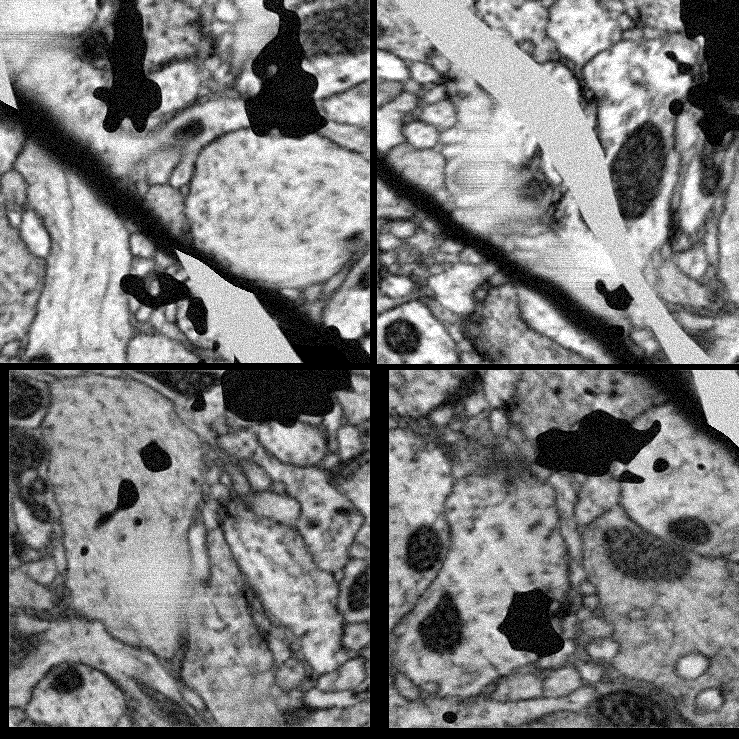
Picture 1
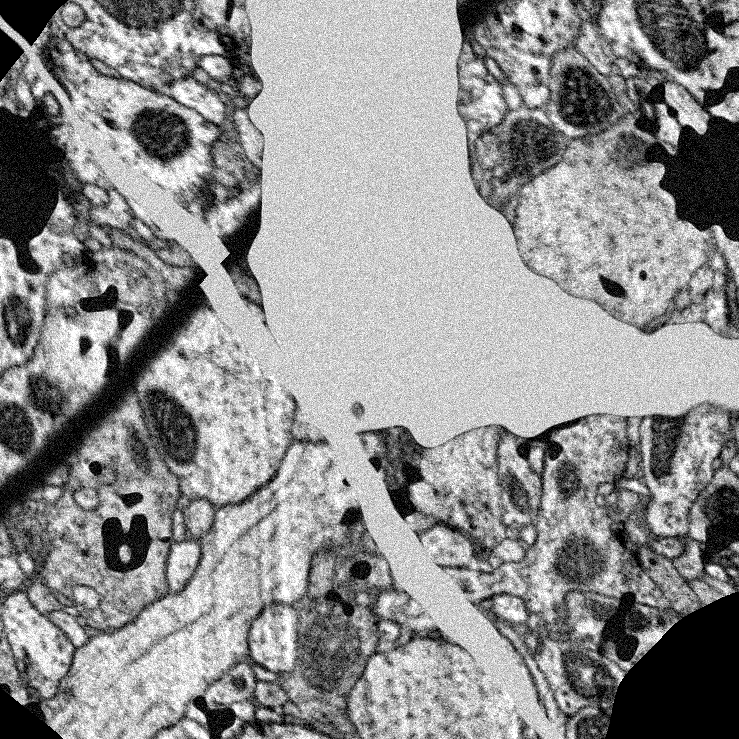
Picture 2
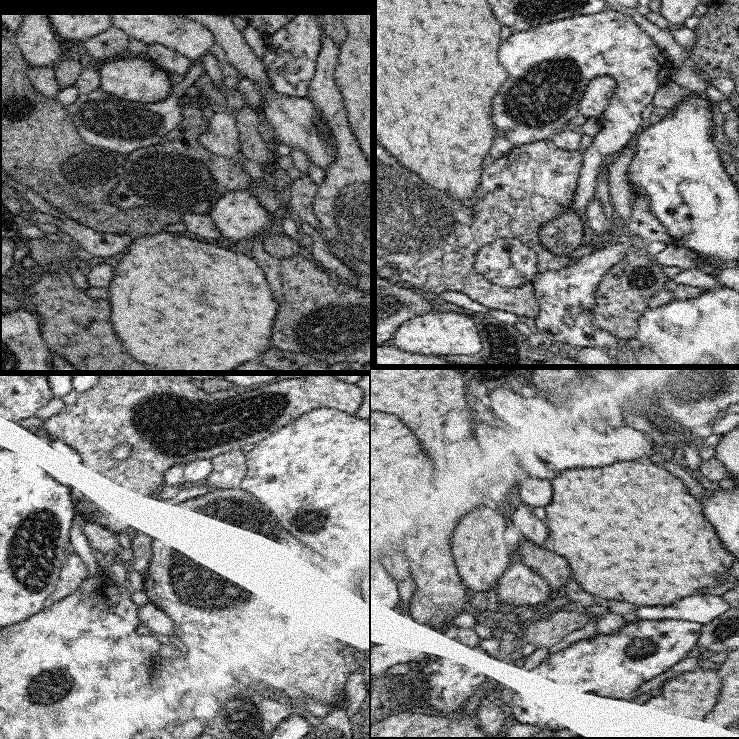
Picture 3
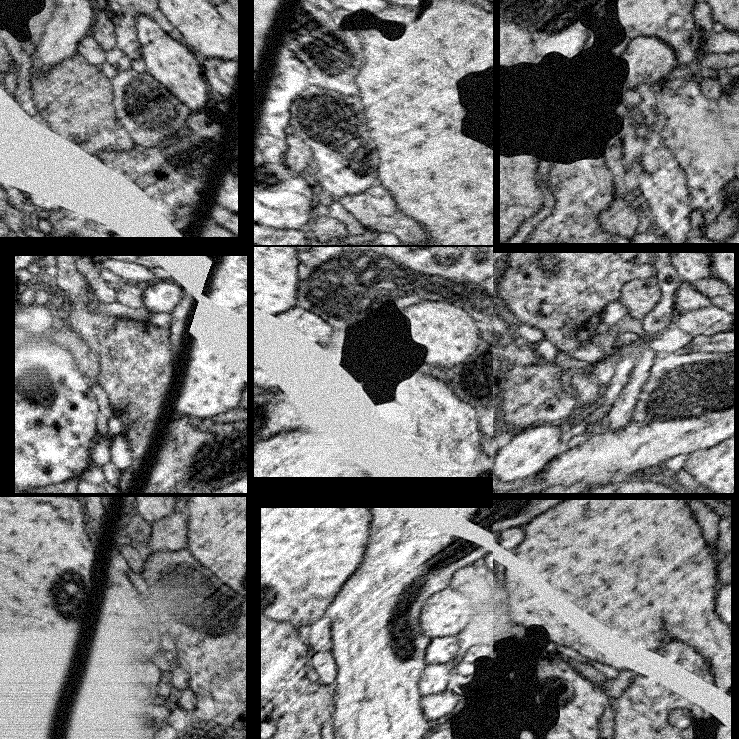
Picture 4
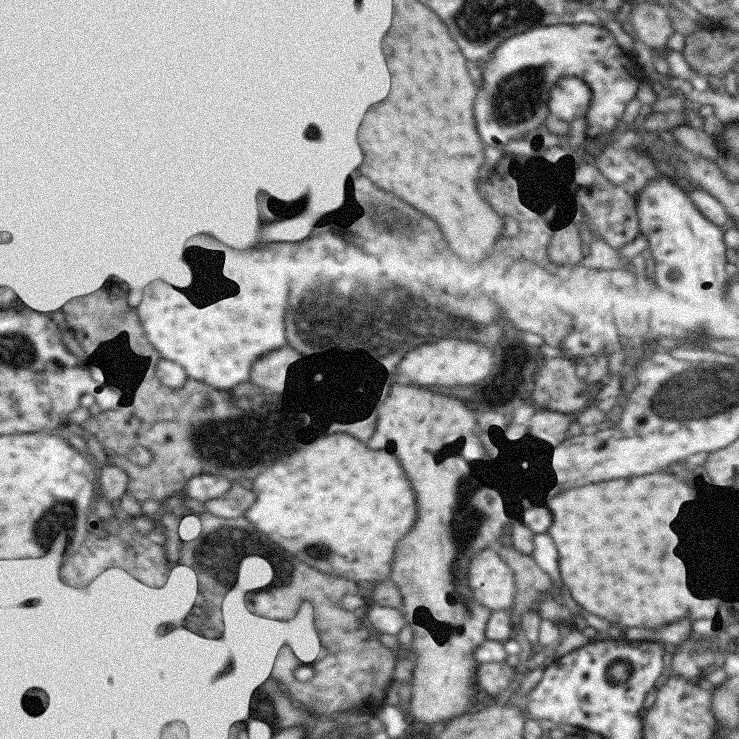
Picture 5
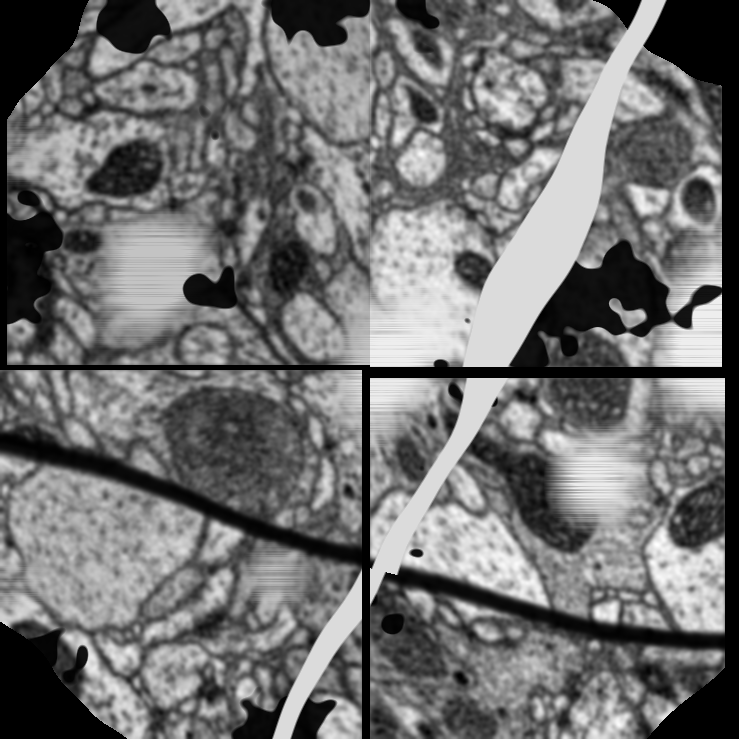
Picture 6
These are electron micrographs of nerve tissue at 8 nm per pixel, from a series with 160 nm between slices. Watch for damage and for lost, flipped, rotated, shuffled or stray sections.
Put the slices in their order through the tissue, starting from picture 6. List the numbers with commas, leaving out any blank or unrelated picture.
6, 3, 5, 4, 1, 2

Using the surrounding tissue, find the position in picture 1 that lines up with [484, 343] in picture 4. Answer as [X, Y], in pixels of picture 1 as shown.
[133, 716]

